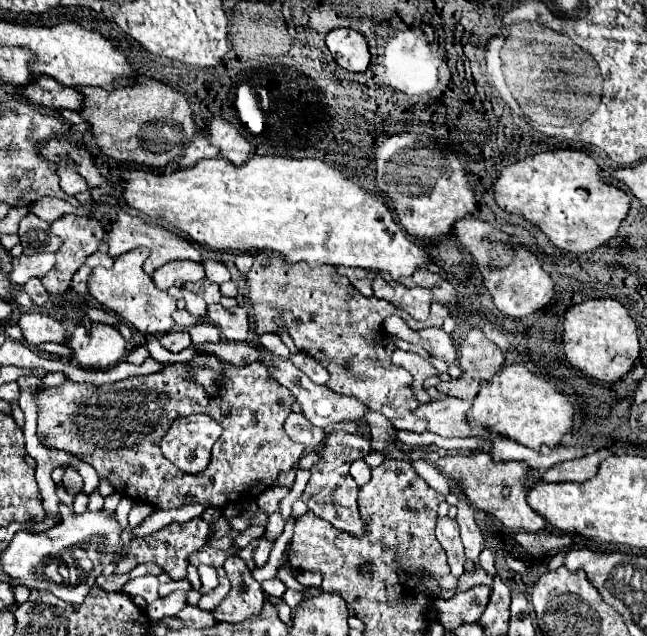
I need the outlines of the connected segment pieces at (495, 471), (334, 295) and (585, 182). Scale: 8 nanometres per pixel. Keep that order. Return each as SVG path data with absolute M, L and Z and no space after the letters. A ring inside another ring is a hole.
M404 451L412 461L416 459L424 459L428 463L436 463L448 477L452 477L456 483L462 483L462 491L468 495L470 503L490 515L494 515L496 519L500 519L506 527L510 529L518 529L518 531L530 531L530 533L538 533L544 531L546 527L546 519L540 517L536 511L532 511L532 507L526 503L526 495L532 487L526 485L528 481L528 473L530 467L524 461L508 461L508 463L492 463L492 459L486 453L476 453L470 457L438 457L438 453L426 453L426 451ZM504 489L510 489L510 495L504 495Z
M260 251L254 257L252 269L246 273L246 281L250 287L248 299L256 319L254 335L276 333L278 327L274 317L280 315L288 325L288 333L296 347L320 361L330 373L326 387L360 399L368 409L382 413L396 429L414 433L426 429L426 419L414 415L418 401L410 389L412 375L390 361L394 345L386 339L382 321L388 315L400 315L412 329L442 327L444 319L450 315L444 305L432 303L430 319L416 321L384 299L360 295L350 279L340 275L334 265L320 265L314 269L304 263L290 263L276 251Z
M574 149L544 151L504 167L498 173L494 191L496 203L502 209L524 215L538 225L556 247L570 253L590 253L608 243L618 235L630 211L628 193L604 181L594 157ZM580 189L588 195L578 193Z

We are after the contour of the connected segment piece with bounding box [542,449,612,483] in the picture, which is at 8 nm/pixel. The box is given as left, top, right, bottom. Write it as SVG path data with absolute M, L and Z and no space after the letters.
M600 449L592 455L584 455L580 459L572 459L572 461L564 461L556 467L550 467L544 475L542 475L542 481L552 481L552 483L564 483L564 481L586 481L586 479L592 479L598 469L600 469L600 463L610 457L612 453L608 449Z

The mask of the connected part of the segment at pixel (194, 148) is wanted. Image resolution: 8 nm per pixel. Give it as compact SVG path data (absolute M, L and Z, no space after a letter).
M198 139L180 157L180 167L190 167L202 159L208 159L208 157L218 157L218 149L214 145L210 145L206 139Z

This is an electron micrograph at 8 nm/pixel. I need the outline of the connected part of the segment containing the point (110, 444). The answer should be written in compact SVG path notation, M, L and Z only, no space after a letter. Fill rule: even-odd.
M228 361L222 363L222 373L216 379L216 385L230 385L230 391L210 397L206 389L194 379L194 369L188 363L168 363L162 371L152 375L136 375L108 385L92 385L92 383L74 383L66 381L60 387L42 389L36 393L38 403L38 439L48 447L56 447L76 455L78 459L90 463L100 477L106 477L116 491L136 501L156 503L160 509L182 507L184 503L202 503L204 507L224 507L228 503L246 503L252 497L258 497L262 491L272 489L276 485L280 471L290 471L296 467L300 457L304 455L304 445L294 443L286 431L284 421L290 413L294 397L290 391L280 385L276 379L264 371L264 365L254 361L248 365L234 365ZM186 413L206 413L222 425L222 435L212 447L210 465L204 473L198 475L182 475L178 467L174 467L160 453L160 439L166 435L168 427L176 417Z

